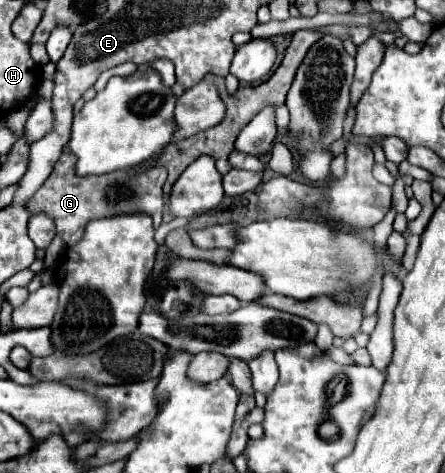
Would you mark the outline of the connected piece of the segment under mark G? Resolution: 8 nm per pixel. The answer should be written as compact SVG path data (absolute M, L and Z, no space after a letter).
M62 154L58 164L54 166L48 182L32 196L28 202L28 212L46 212L54 218L58 236L66 242L66 246L74 246L84 234L84 228L90 220L96 218L108 218L116 214L130 214L130 212L146 212L152 216L154 226L158 228L162 224L164 214L164 182L168 174L164 166L144 170L138 176L132 176L128 170L116 170L110 174L100 176L76 176L74 172L74 156Z

